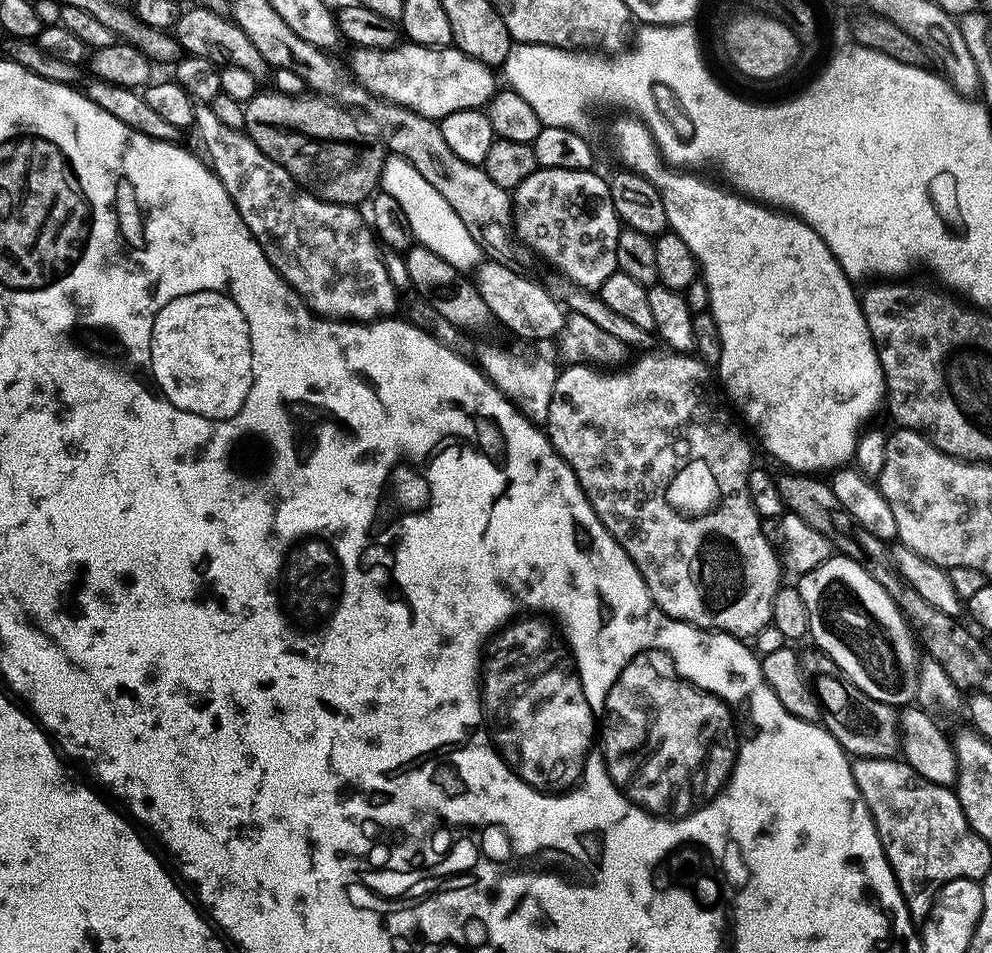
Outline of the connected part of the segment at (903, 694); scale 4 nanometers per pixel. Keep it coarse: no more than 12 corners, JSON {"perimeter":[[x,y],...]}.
{"perimeter":[[834,554],[799,577],[810,640],[860,692],[911,705],[904,613]]}

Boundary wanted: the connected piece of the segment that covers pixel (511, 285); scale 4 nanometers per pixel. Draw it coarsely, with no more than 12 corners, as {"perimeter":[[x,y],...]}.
{"perimeter":[[484,262],[474,283],[524,340],[559,336],[565,309],[528,274]]}

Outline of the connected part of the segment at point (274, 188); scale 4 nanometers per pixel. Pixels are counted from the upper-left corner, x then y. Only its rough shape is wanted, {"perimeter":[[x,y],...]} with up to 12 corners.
{"perimeter":[[211,104],[207,163],[285,282],[321,318],[393,315],[355,207],[305,192]]}

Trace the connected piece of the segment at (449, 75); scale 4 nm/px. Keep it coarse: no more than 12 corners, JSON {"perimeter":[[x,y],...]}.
{"perimeter":[[454,46],[353,47],[352,80],[437,122],[497,73]]}

